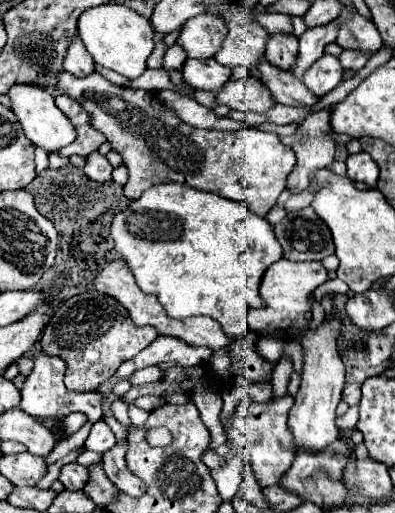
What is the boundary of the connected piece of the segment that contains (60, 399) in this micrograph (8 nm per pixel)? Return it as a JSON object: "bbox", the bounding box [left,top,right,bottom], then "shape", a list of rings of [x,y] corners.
{"bbox":[20,352,103,423],"shape":[[[38,352],[38,356],[34,356],[34,368],[32,372],[26,376],[24,386],[22,386],[22,402],[20,408],[34,416],[40,418],[44,422],[52,422],[52,420],[62,420],[64,416],[72,414],[72,412],[84,412],[89,421],[95,423],[102,419],[101,400],[103,395],[95,392],[68,392],[64,386],[64,372],[66,372],[66,362],[60,360],[58,356],[48,356],[44,352]]]}

